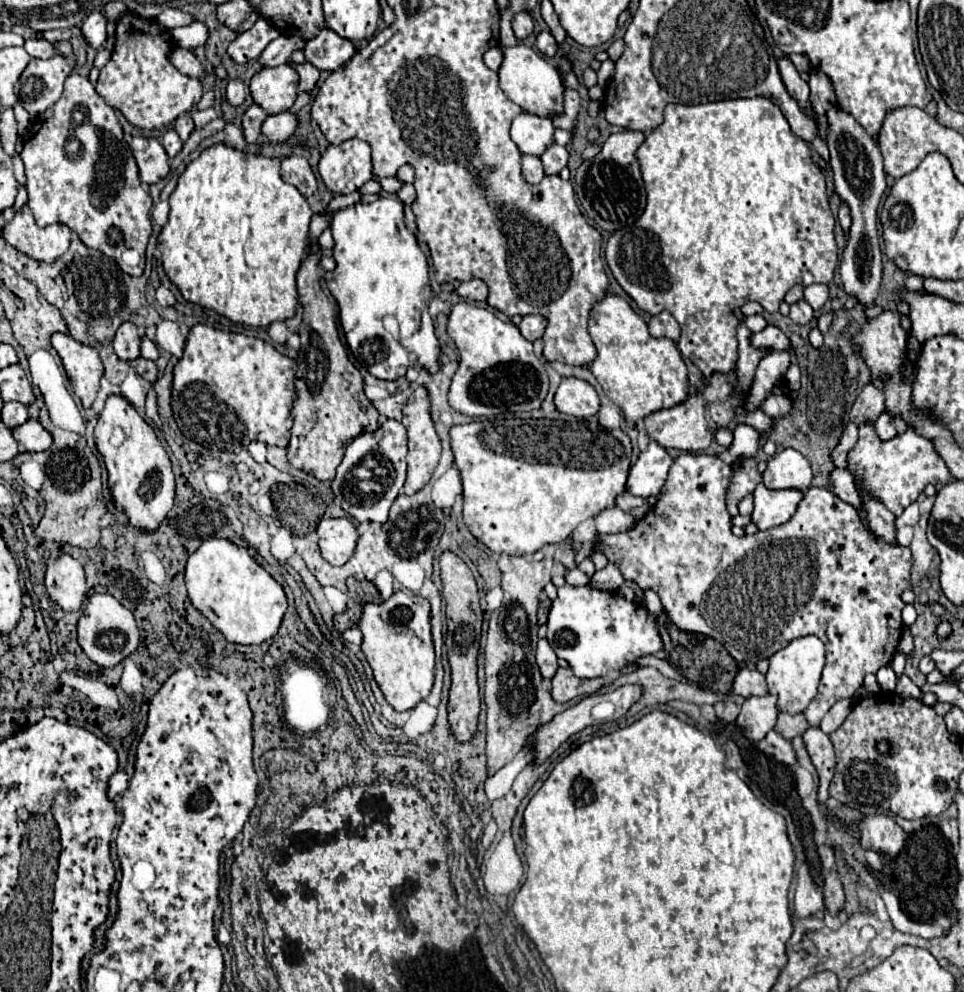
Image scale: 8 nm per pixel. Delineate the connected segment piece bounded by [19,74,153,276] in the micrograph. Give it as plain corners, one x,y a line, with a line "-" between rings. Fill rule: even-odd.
71,74
65,80
65,90
61,98
47,108
41,116
31,122
29,140
21,150
21,160
25,164
25,188
29,192
29,208
35,214
35,220
41,228
49,224
65,224
69,226
87,248
99,250
105,256
113,258
123,272
131,276
141,276
145,268
145,246
151,236
151,196
143,190
139,180
137,162
129,144
125,142
123,128
115,116
115,110
105,104
105,100
95,92
95,86
79,76
-
125,250
137,250
141,254
141,262
137,266
127,266
121,256

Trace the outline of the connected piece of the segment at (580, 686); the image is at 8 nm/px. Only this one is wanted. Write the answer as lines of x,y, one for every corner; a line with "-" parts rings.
559,668
557,674
553,676
553,690
551,690
551,696
555,702
569,702
577,696
589,696
589,694
595,694
603,684
605,680
601,678
589,678
589,680
581,680
577,676
573,676
573,670
571,668

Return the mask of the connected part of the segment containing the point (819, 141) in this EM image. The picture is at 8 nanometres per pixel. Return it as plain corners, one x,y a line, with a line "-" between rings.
817,136
812,142
811,142
813,148
815,151
826,161
826,169
831,170
831,167
829,165
829,150
826,144
826,141
822,139
821,137

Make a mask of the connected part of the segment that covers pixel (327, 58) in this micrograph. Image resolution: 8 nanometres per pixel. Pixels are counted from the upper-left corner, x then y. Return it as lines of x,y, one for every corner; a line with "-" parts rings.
323,28
313,40
307,40
305,44
305,60
317,66
319,70
337,70
343,66
353,54
355,48
349,40
337,36
331,28

